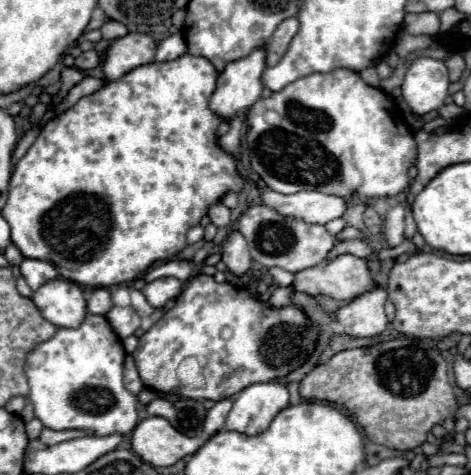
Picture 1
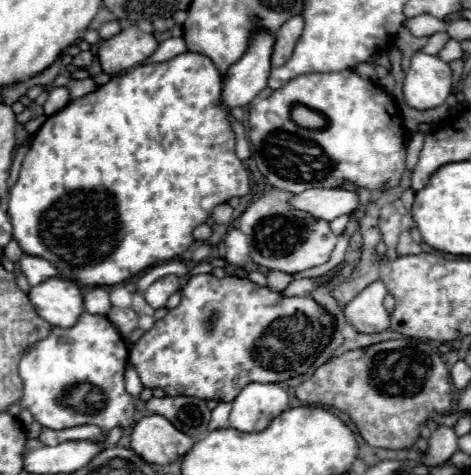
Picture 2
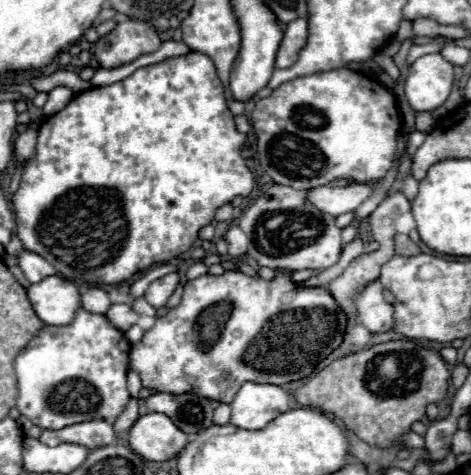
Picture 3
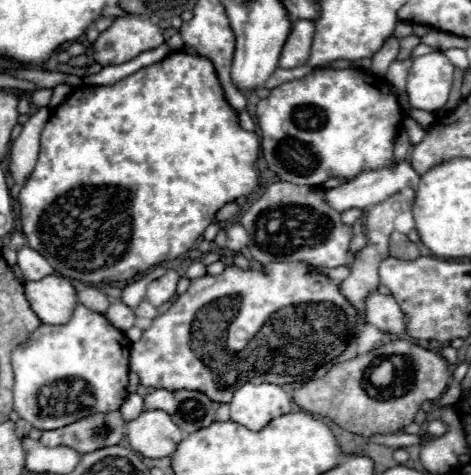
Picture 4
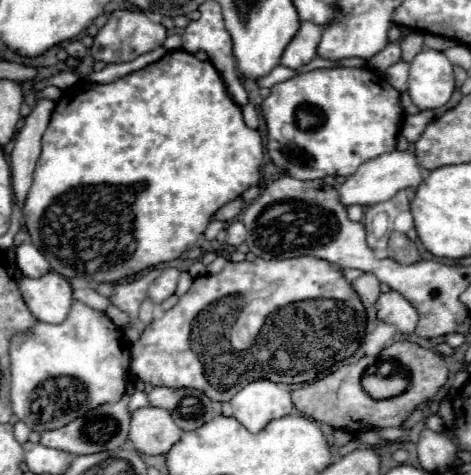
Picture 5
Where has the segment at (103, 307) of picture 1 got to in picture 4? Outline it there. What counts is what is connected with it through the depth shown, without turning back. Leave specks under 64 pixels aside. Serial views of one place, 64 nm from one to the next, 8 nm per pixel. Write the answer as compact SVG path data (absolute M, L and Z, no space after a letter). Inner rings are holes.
M86 286L84 290L78 292L78 302L82 302L84 306L92 308L94 312L104 314L110 306L110 298L106 294L102 294L96 286Z

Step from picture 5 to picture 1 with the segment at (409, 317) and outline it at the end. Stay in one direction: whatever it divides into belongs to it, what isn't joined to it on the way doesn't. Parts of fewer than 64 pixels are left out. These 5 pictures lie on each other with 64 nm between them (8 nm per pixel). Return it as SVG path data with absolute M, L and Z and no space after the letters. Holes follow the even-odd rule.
M374 286L374 290L364 292L354 298L346 306L342 306L338 314L338 322L346 328L348 336L378 336L386 330L388 318L384 314L384 302L388 294L382 286Z

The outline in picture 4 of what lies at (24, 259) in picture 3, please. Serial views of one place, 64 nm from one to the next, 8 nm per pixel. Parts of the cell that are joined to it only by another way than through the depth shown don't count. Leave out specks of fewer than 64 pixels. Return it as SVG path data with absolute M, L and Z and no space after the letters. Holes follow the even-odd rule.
M22 246L18 250L18 266L24 274L24 280L40 280L54 272L54 268L44 260L44 256L40 256L40 252L30 246Z

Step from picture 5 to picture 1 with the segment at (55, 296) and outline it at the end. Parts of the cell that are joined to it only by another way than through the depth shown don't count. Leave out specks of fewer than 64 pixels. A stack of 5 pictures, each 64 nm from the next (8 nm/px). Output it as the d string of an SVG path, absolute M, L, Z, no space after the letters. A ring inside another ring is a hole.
M64 278L42 284L32 294L32 302L40 314L58 328L78 328L86 316L86 300L82 288Z

